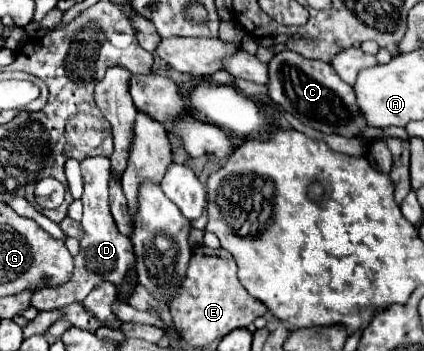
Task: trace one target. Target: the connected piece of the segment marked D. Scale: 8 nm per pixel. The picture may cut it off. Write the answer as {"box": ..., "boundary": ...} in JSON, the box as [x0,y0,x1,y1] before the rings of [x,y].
{"box":[29,157,135,311],"boundary":[[[89,157],[81,161],[81,173],[85,181],[85,191],[83,191],[83,219],[81,219],[81,251],[75,257],[75,273],[65,287],[51,287],[51,289],[41,289],[33,293],[29,305],[35,307],[37,311],[53,311],[53,309],[63,309],[63,305],[71,303],[81,303],[99,283],[109,281],[115,285],[117,295],[121,297],[131,297],[135,293],[135,283],[129,279],[129,271],[135,271],[135,253],[131,239],[121,235],[117,231],[117,225],[111,217],[109,211],[109,179],[111,179],[111,169],[109,169],[109,157]]]}

